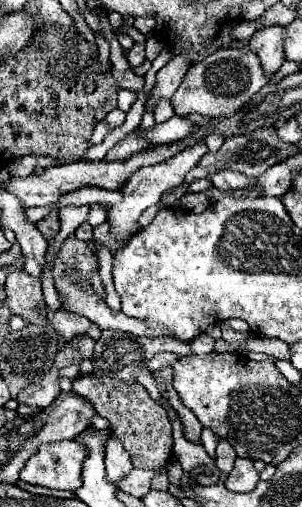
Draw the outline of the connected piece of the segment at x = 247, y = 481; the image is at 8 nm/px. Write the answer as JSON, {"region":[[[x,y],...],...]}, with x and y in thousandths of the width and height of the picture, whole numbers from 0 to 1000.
{"region":[[[781,903],[775,923],[748,947],[748,963],[755,966],[841,966],[854,947],[861,947],[854,927],[841,923],[828,903]]]}

